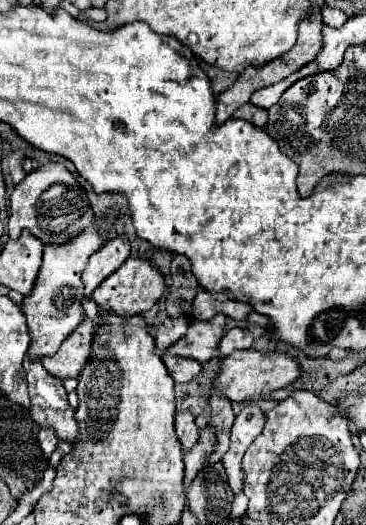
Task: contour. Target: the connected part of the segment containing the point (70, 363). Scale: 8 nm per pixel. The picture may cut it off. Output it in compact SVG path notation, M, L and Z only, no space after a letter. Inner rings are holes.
M84 319L76 331L72 331L60 345L60 349L50 355L42 357L44 369L54 377L76 377L84 369L84 363L90 355L90 343L92 335L96 331L96 325L92 319Z

